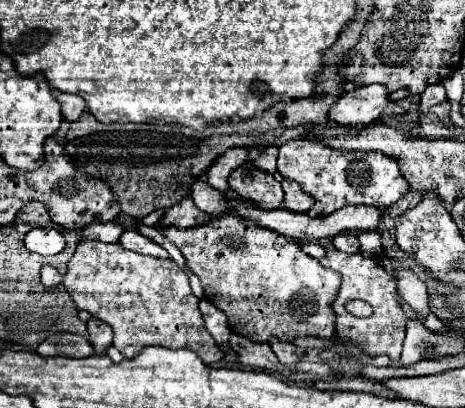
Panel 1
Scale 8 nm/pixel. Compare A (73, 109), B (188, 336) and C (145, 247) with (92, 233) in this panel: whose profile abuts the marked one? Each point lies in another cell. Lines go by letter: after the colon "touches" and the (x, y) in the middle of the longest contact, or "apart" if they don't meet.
A: apart
B: touches (101, 241)
C: touches (121, 234)

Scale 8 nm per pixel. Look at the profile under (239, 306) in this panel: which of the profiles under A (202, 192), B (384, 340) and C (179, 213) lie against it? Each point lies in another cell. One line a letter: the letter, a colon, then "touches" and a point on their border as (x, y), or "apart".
A: touches (222, 213)
B: touches (336, 294)
C: touches (189, 227)

